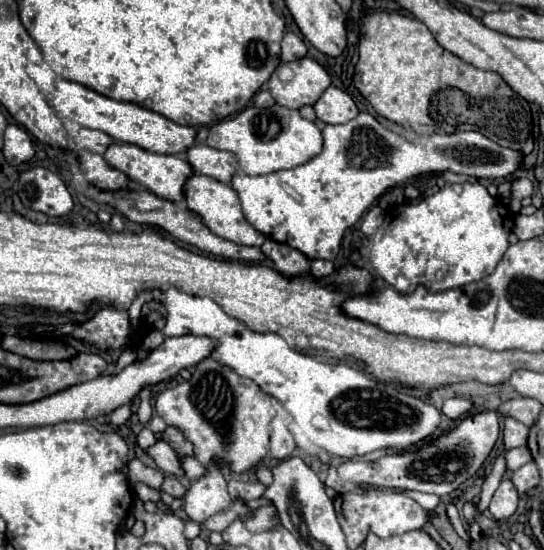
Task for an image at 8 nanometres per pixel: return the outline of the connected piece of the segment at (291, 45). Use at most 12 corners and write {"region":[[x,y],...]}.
{"region":[[288,32],[282,39],[282,62],[304,58],[307,46]]}

